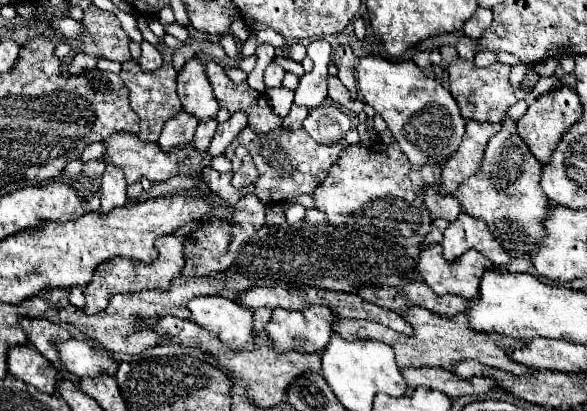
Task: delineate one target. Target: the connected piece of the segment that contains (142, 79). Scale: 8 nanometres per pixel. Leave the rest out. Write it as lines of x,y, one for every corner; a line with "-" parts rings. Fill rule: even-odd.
134,59
122,63
122,73
120,73
120,77
122,77
124,85
126,85
128,91
130,91
130,97
128,97
128,99
130,99
130,107
132,107
132,109
138,113
138,117
140,117
140,133
138,133
138,137
140,137
142,141
158,141
164,123
182,109
180,97
178,97
178,93
176,93
176,75
178,75
178,71
176,71
172,65
168,65
168,63
162,65
162,67
160,67
158,71
154,71
154,73
144,73

